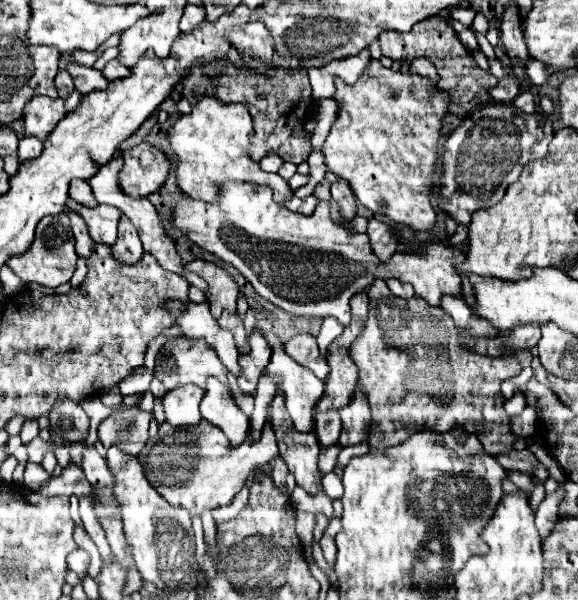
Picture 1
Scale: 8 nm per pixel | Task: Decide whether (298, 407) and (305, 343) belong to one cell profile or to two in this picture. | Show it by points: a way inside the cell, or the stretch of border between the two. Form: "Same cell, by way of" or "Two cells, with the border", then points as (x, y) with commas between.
Two cells, with the border (285, 342), (284, 347), (289, 356), (301, 366), (309, 368), (317, 378), (323, 381)

